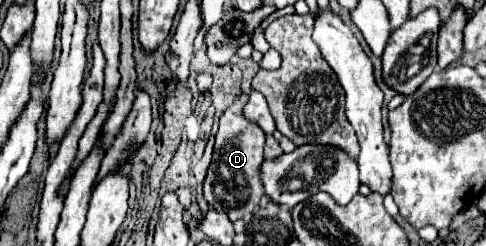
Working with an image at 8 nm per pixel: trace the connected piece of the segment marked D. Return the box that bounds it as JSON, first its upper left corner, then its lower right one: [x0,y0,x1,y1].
[205,95,265,221]

